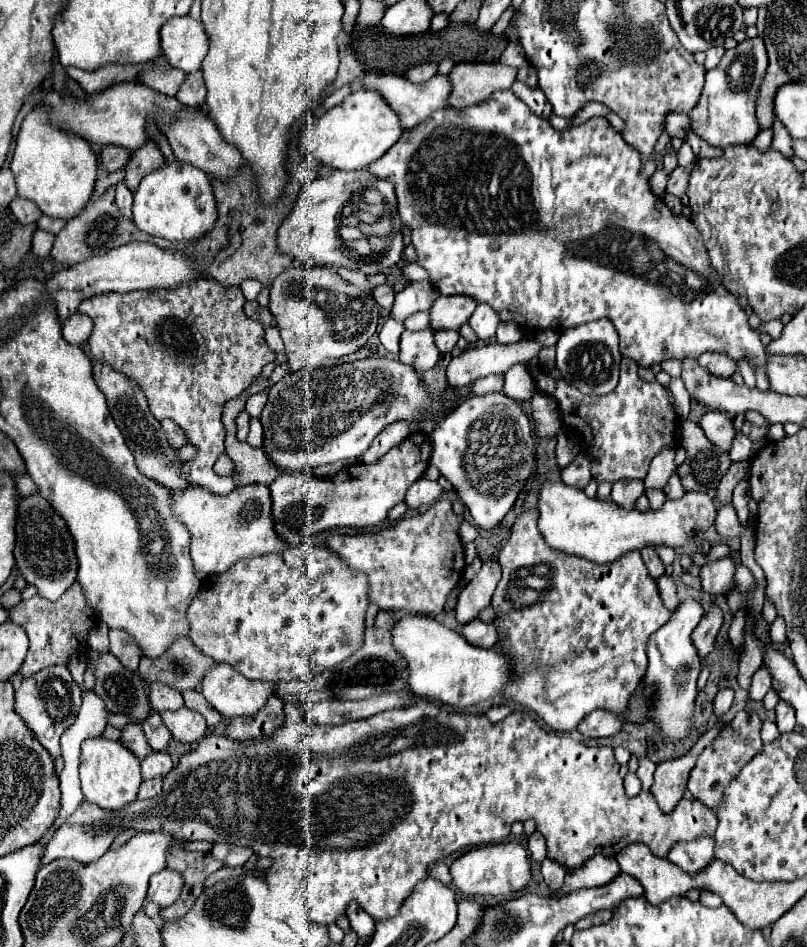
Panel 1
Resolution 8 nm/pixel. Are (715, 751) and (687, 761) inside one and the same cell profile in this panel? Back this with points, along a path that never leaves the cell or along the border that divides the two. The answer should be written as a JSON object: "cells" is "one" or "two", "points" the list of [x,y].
{"cells":"two","points":[[686,789],[690,770],[695,766],[701,751],[718,735],[720,725]]}

